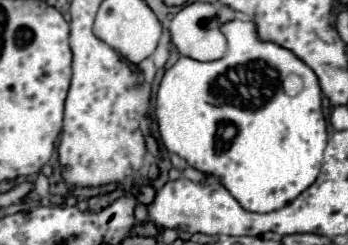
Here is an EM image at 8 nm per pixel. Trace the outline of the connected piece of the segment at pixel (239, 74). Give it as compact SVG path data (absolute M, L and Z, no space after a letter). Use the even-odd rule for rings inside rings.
M232 19L222 23L222 33L228 41L228 51L222 59L198 63L196 59L180 57L174 67L164 73L156 95L160 137L170 153L180 155L190 167L220 181L246 211L270 213L294 201L318 177L328 139L322 113L322 89L316 73L290 49L272 41L262 41L254 21ZM290 73L300 75L304 81L304 89L296 97L286 95L282 89L282 81Z

